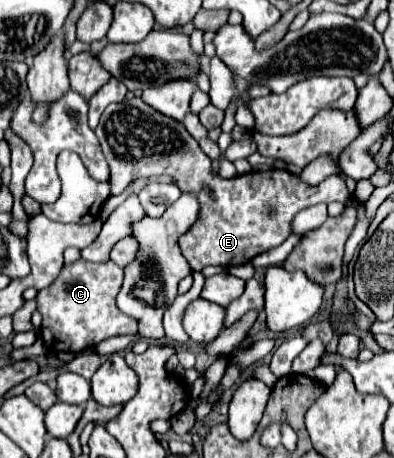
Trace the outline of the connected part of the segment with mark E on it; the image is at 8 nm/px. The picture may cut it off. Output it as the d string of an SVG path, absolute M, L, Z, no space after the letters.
M140 97L108 105L100 117L96 137L110 165L112 195L120 195L128 183L138 177L166 175L182 193L190 193L198 199L198 219L178 239L182 255L194 271L202 271L206 265L242 265L256 255L282 245L292 233L294 215L316 203L340 201L344 205L355 206L358 211L358 223L345 244L344 265L352 260L357 247L366 237L370 222L365 216L365 202L348 193L344 178L328 177L320 185L308 185L286 169L270 169L222 179L212 171L212 159L200 149L198 141L192 139L182 121L158 113Z

